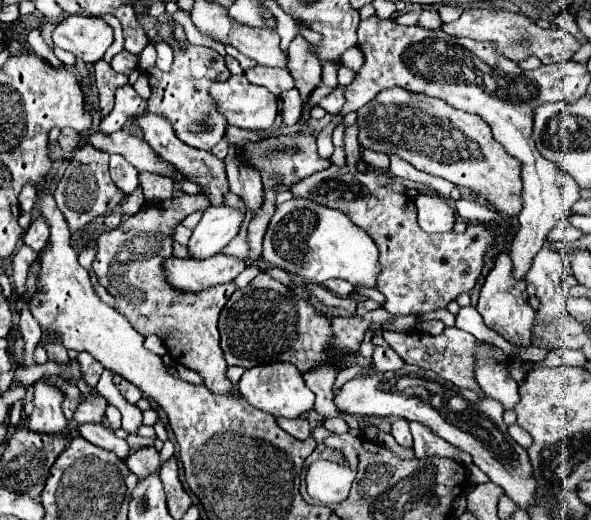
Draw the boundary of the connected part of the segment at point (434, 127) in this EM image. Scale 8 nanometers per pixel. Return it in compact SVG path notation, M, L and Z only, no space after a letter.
M386 89L382 91L370 105L364 105L358 111L358 125L360 125L360 145L364 149L382 151L388 155L398 155L412 163L418 171L442 177L458 187L466 187L486 199L500 215L512 219L522 209L522 181L520 181L520 161L510 157L506 149L492 137L492 131L486 121L478 115L470 115L466 111L458 111L444 101L422 97L416 93L406 93L404 89Z

